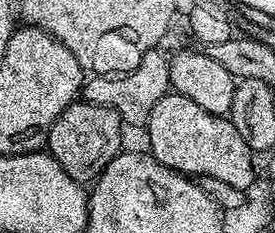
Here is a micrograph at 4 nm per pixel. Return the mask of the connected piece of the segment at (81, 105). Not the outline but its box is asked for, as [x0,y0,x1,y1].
[48,99,124,183]

